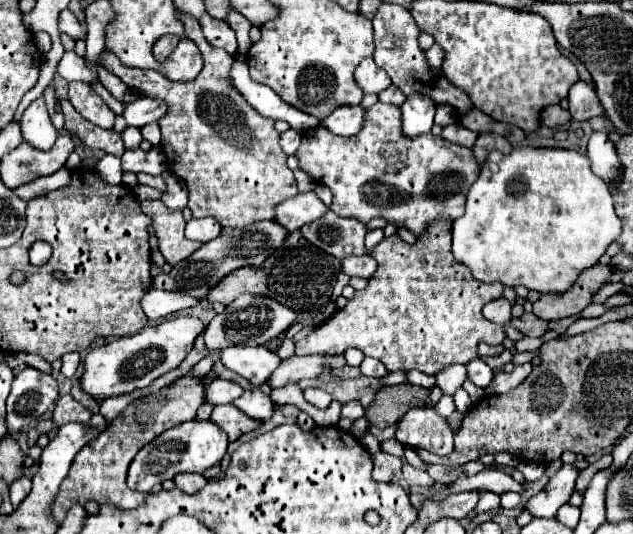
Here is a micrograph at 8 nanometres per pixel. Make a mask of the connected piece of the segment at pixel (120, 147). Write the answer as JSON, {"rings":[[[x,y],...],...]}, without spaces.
{"rings":[[[59,99],[59,105],[65,115],[65,129],[75,133],[83,145],[87,145],[89,149],[101,149],[105,153],[121,157],[121,151],[125,151],[125,145],[119,133],[115,133],[113,129],[101,129],[91,121],[83,119],[69,103],[69,99]]]}

